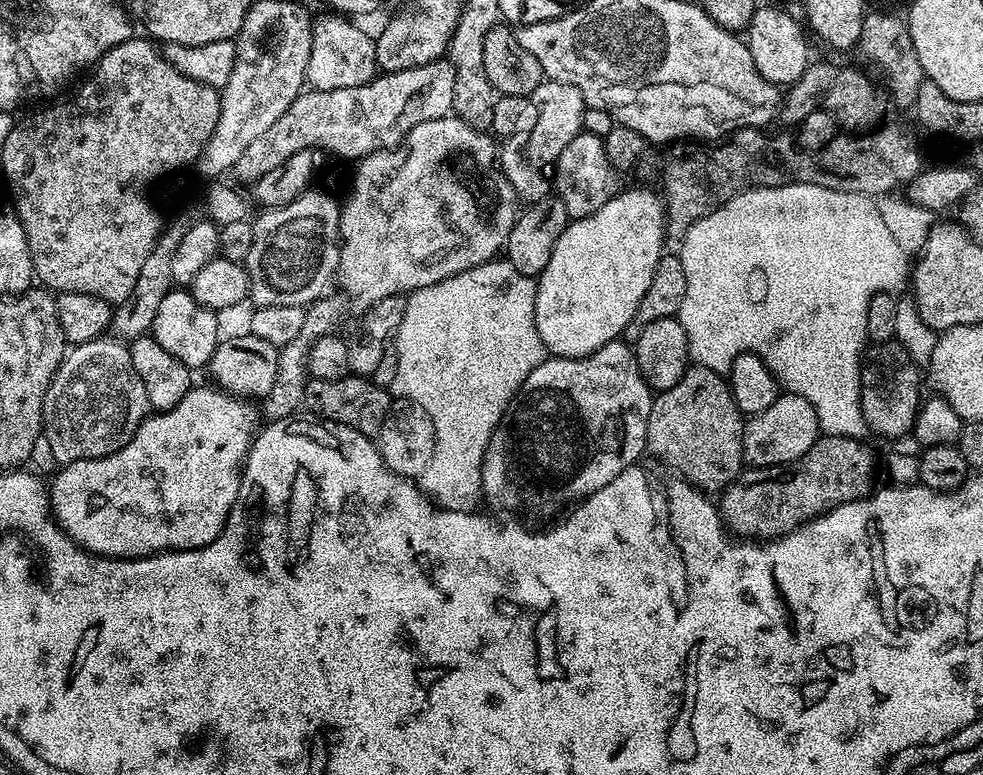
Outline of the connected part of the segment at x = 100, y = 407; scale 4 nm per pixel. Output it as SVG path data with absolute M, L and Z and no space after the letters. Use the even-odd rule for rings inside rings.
M101 338L75 345L65 355L52 385L48 387L44 399L42 435L49 440L50 447L54 450L54 458L60 466L75 460L89 460L114 454L135 438L138 426L149 415L146 386L142 386L142 378L138 378L138 370L134 370L134 362L130 362L128 344L116 338L108 339Z

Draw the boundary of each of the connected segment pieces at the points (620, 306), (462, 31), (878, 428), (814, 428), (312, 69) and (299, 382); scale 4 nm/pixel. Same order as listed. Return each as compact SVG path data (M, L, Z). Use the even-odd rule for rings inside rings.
M625 187L617 192L614 199L606 202L606 206L602 206L602 210L589 216L583 216L580 220L572 220L562 234L562 238L558 238L558 246L554 246L554 254L550 254L550 262L546 262L546 270L542 270L536 280L536 325L538 334L544 343L545 353L562 358L589 356L594 354L594 350L602 350L602 346L606 346L611 340L623 337L624 327L634 318L634 314L650 286L650 278L654 278L654 270L658 266L661 256L666 252L666 248L664 248L664 236L666 237L665 201L662 199L661 193L651 187L635 187Z
M464 8L458 26L448 43L447 59L451 60L456 71L454 82L454 102L452 107L455 115L465 120L471 128L491 129L492 111L497 98L496 87L486 78L486 66L482 62L482 46L486 46L486 34L491 30L488 24L495 26L492 16L484 16L488 8Z
M876 342L867 349L860 370L860 409L862 410L862 418L873 437L875 435L881 436L888 442L895 442L899 436L906 436L911 433L917 411L922 403L920 380L922 384L921 369L911 360L911 356L903 344L899 342Z
M781 393L777 400L772 402L766 410L760 414L751 415L744 425L744 436L748 439L744 445L744 461L752 468L780 467L790 461L796 461L810 450L821 435L820 423L817 418L817 410L808 399L796 393Z
M328 14L330 16L324 16L321 20L317 19L312 25L312 57L308 63L308 74L306 77L307 83L311 85L317 92L329 92L330 90L342 90L346 86L362 86L366 82L370 82L373 76L377 75L378 69L376 67L376 41L370 35L367 36L362 29L359 28L359 23L353 22L351 19L345 18L340 14Z
M326 294L319 300L313 301L306 309L306 320L302 324L302 331L288 342L286 346L280 348L278 360L278 373L275 378L274 386L270 390L270 394L264 397L262 402L262 412L268 416L269 421L291 419L292 404L297 406L303 405L305 396L305 386L310 379L308 370L309 352L313 348L314 342L320 337L335 335L338 329L344 322L346 310L349 311L347 299L340 294L332 296ZM264 404L264 408L263 408Z

